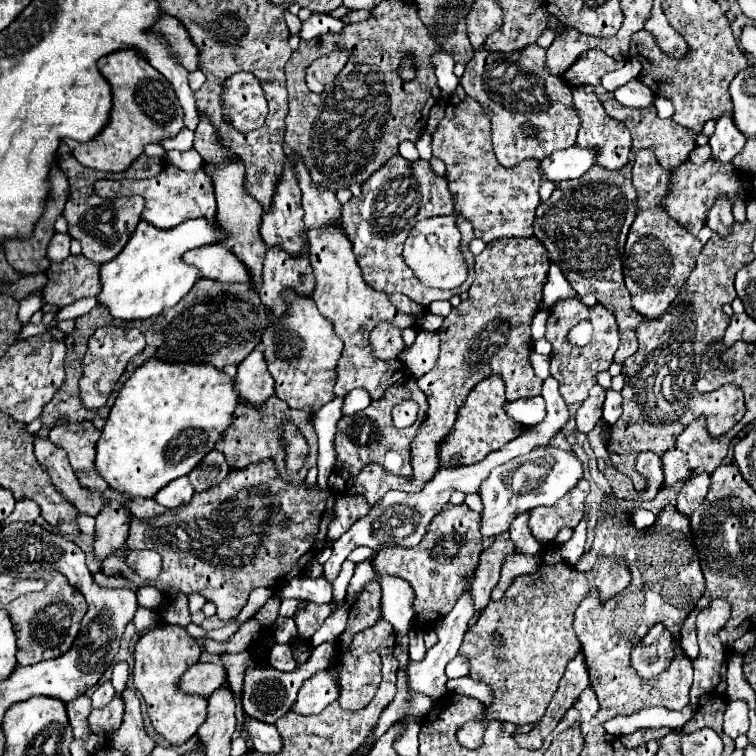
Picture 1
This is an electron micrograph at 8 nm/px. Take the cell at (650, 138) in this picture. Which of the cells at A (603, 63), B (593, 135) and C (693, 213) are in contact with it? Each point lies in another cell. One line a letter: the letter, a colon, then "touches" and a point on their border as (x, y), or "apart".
A: apart
B: touches (615, 119)
C: touches (679, 164)

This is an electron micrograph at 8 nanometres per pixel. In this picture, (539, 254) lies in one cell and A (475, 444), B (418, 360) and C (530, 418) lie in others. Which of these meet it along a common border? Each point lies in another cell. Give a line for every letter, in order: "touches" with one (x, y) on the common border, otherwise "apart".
A: touches (472, 391)
B: touches (437, 356)
C: touches (523, 397)

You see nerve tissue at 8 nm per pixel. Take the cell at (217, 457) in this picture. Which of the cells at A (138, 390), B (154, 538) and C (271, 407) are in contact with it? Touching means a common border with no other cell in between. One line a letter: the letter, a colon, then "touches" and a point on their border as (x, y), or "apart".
A: touches (200, 461)
B: touches (214, 485)
C: touches (224, 456)

